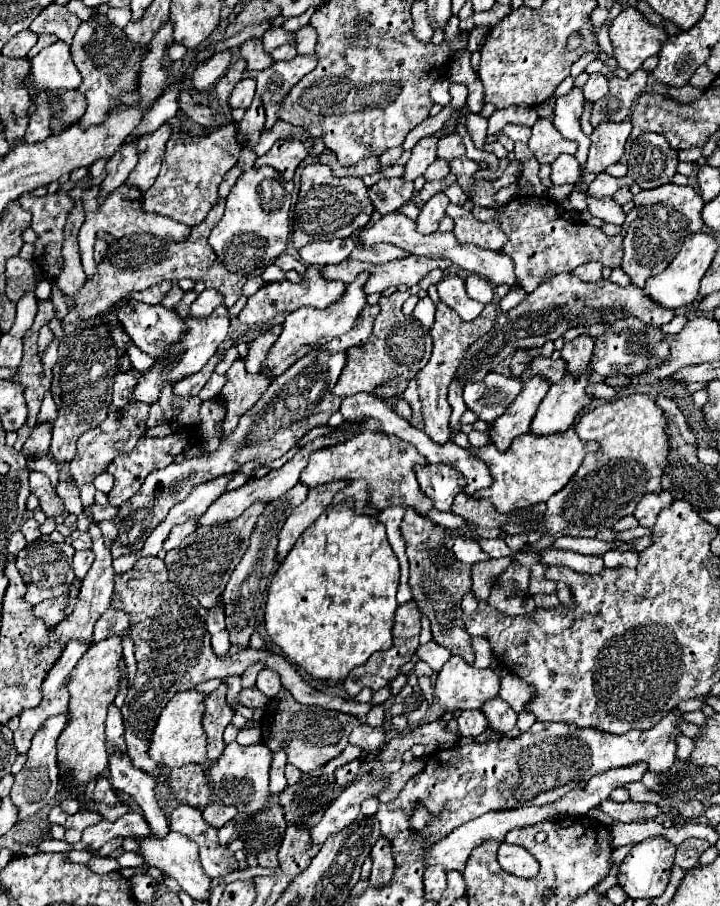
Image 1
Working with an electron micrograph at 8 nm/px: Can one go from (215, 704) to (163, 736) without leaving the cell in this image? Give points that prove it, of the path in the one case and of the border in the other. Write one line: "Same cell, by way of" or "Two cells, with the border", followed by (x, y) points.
Two cells, with the border (208, 694), (207, 699), (205, 700), (205, 715), (203, 720), (203, 728), (205, 729), (206, 737), (208, 737), (208, 758)

